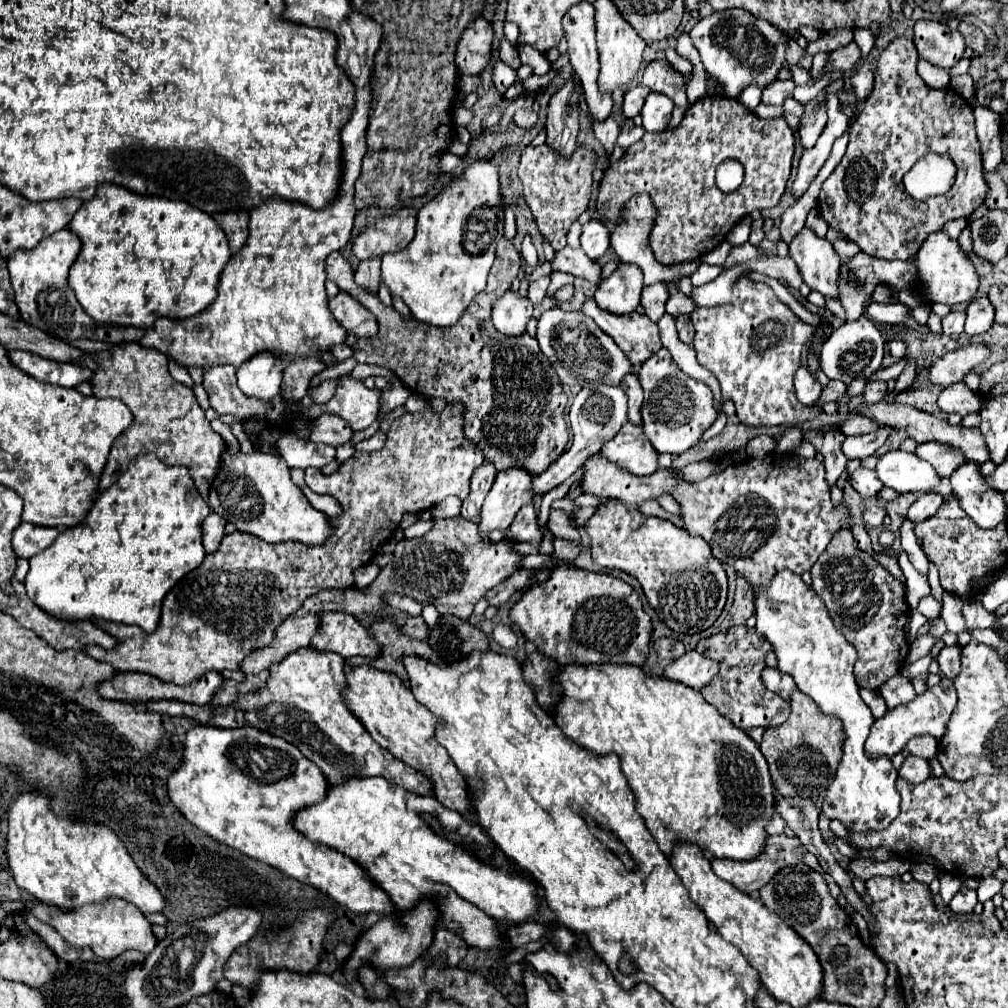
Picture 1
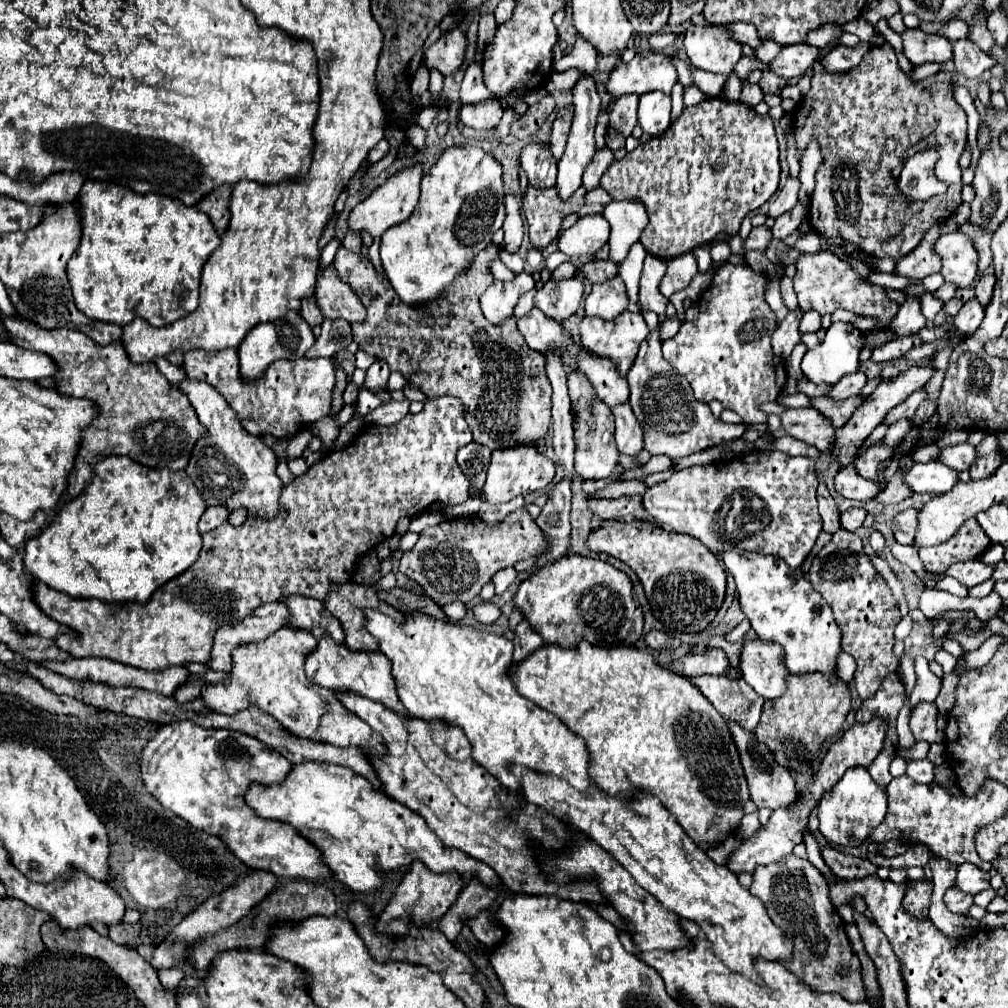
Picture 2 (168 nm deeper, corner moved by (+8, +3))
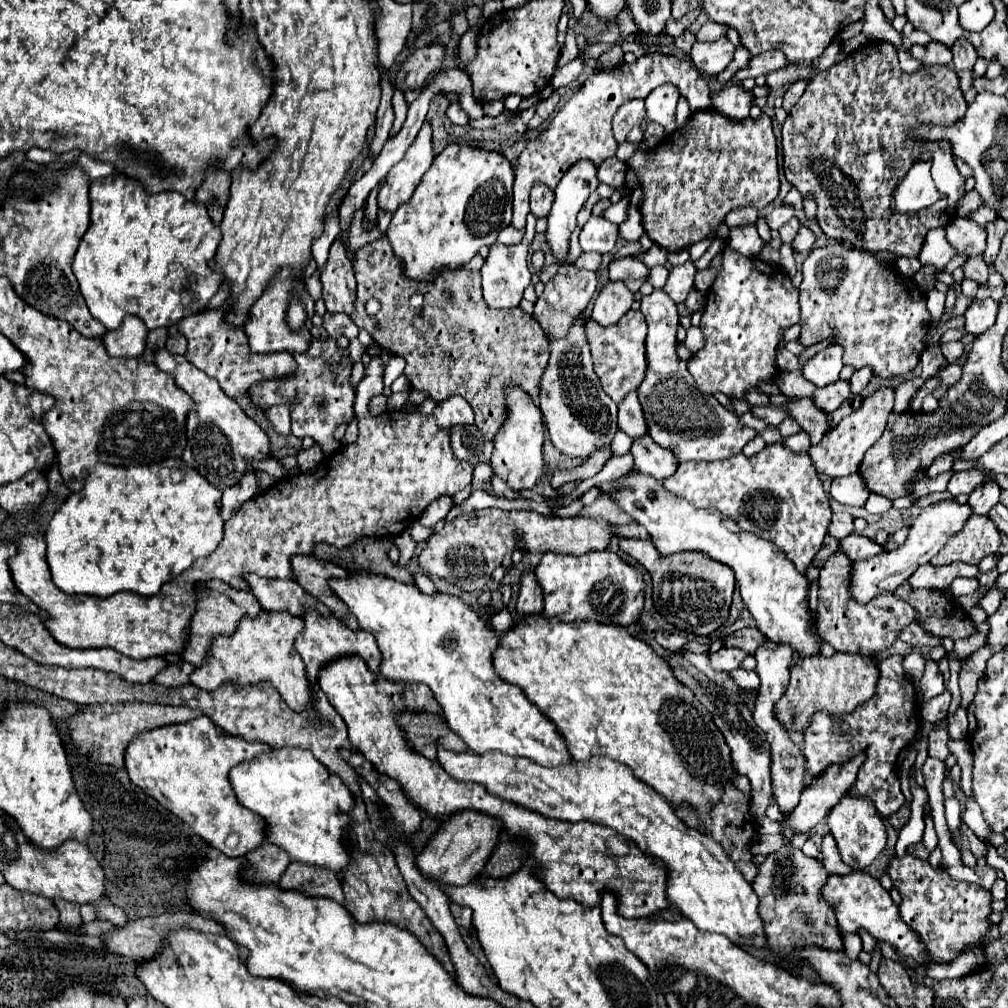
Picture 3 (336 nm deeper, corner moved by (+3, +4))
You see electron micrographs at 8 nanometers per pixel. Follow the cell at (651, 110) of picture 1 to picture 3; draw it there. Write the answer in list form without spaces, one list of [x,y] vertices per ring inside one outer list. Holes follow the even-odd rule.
[[[661,85],[659,89],[653,89],[653,93],[645,99],[647,119],[663,125],[667,135],[677,129],[675,125],[677,99],[679,99],[679,89],[675,85]]]

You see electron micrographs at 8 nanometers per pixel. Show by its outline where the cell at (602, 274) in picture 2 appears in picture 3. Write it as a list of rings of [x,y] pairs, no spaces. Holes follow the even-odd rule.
[[[625,257],[619,261],[613,261],[609,265],[609,279],[611,281],[623,281],[633,293],[639,291],[639,287],[645,283],[649,273],[649,267],[645,267],[645,263]]]

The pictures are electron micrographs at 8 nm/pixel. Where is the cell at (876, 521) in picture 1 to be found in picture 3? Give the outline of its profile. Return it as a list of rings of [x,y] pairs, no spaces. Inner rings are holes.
[[[839,511],[833,513],[833,521],[831,521],[831,529],[829,533],[837,539],[843,539],[847,535],[853,533],[853,515],[849,515],[847,511]]]

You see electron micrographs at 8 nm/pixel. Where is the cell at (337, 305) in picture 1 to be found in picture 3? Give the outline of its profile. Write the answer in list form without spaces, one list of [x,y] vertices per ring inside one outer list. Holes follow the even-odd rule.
[[[335,239],[335,243],[329,249],[327,265],[321,271],[321,283],[323,283],[325,307],[329,313],[351,315],[355,311],[357,281],[345,245],[339,239]]]

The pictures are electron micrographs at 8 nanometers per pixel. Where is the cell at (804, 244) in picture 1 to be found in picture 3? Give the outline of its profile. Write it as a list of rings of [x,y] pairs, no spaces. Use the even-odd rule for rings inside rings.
[[[829,245],[823,249],[811,249],[803,263],[803,281],[799,287],[801,305],[801,335],[799,341],[809,347],[829,335],[837,333],[835,343],[841,343],[847,353],[843,355],[845,365],[861,369],[869,365],[877,377],[897,377],[911,371],[919,353],[923,351],[923,337],[929,327],[929,313],[925,307],[925,293],[897,269],[885,267],[869,251],[851,249],[845,245]]]

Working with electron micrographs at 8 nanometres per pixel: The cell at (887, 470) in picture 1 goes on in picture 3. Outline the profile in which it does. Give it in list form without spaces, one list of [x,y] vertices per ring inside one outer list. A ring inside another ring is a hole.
[[[967,469],[967,471],[953,471],[953,477],[947,483],[947,491],[953,497],[959,497],[963,493],[971,493],[971,489],[975,489],[975,485],[979,485],[979,481],[983,481],[983,473],[977,469]]]

